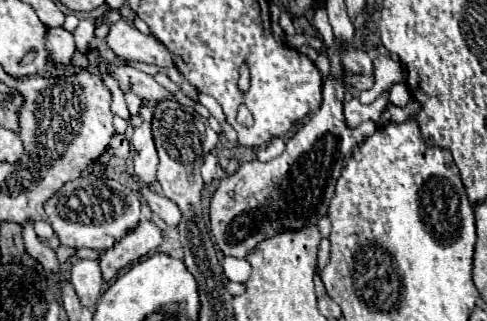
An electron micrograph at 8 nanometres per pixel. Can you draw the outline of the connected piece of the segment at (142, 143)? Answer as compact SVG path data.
M144 102L140 108L142 124L134 128L132 134L132 148L134 148L134 174L142 184L150 184L156 180L156 166L158 166L158 154L152 140L152 114L154 106L150 102Z

